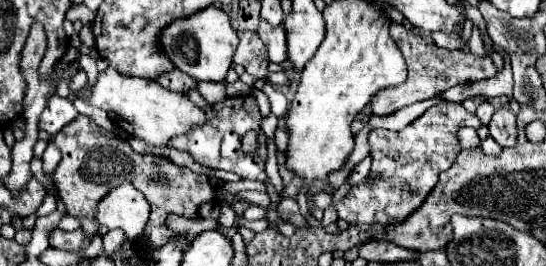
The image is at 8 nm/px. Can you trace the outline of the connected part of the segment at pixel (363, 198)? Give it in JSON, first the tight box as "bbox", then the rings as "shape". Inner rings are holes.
{"bbox":[335,101,483,223],"shape":[[[441,101],[439,105],[427,109],[419,119],[409,123],[403,131],[373,129],[369,133],[369,145],[373,155],[373,167],[369,179],[353,185],[345,199],[341,199],[335,209],[339,219],[355,223],[399,223],[407,219],[427,197],[427,193],[437,185],[441,171],[447,171],[457,159],[461,147],[457,141],[457,129],[469,125],[479,129],[483,123],[475,113],[463,109],[461,103]]]}

